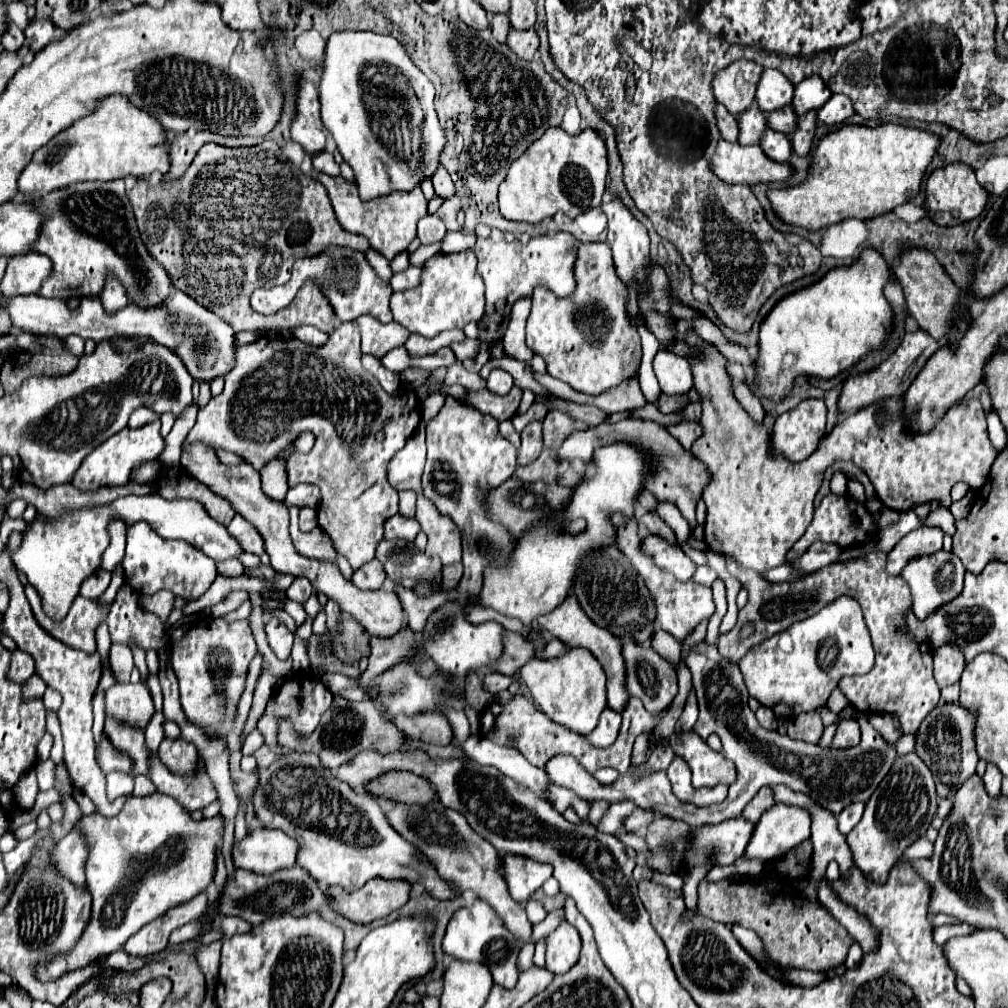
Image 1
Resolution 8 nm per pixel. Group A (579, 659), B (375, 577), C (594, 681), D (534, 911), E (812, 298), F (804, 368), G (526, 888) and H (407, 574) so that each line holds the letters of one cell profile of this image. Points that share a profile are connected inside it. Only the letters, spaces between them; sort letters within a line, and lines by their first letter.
A C
B
D
E F
G
H

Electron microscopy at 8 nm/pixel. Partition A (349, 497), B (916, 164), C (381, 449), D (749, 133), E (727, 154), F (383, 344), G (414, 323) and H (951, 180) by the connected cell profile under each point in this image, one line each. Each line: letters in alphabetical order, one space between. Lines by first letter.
A C
B
D
E
F
G
H

